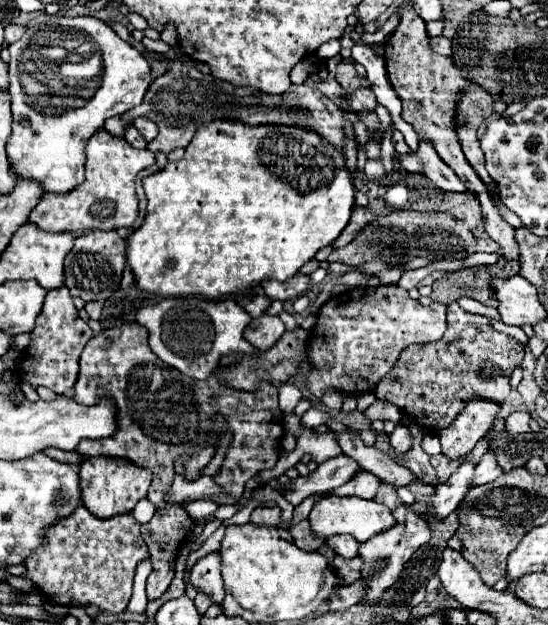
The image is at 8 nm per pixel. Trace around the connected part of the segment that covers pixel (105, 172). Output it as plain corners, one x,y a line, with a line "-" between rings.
99,129
87,143
87,179
83,185
67,193
47,193
41,197
37,207
31,211
29,221
43,231
69,231
85,233
91,229
121,229
131,227
139,215
135,177
139,171
155,163
155,155
143,147
137,149
123,137
111,135
107,129

